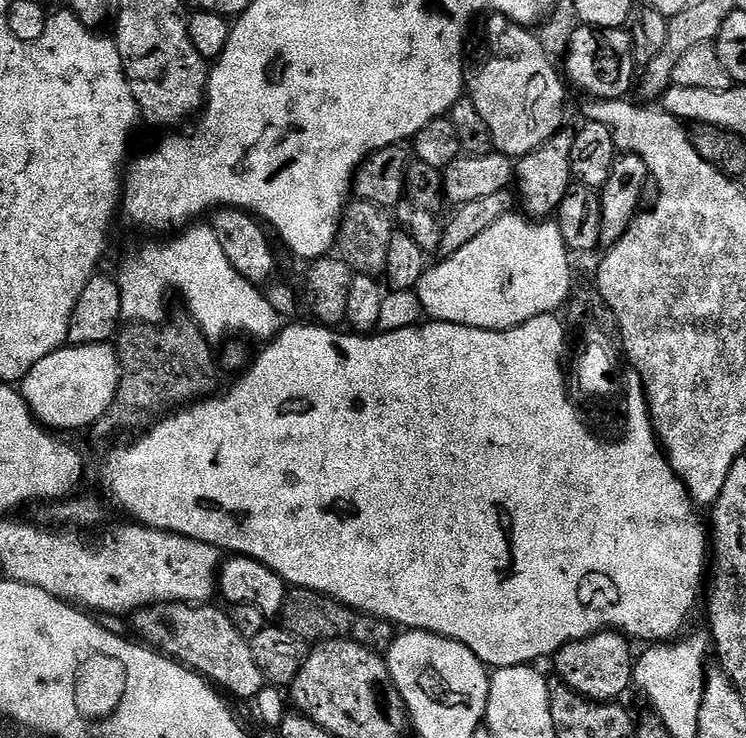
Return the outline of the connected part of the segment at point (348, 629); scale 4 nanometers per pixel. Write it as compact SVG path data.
M292 588L289 591L278 620L287 632L312 646L326 640L353 640L384 654L394 639L394 628L388 621L365 616L363 612L356 612L339 602L330 602L329 597L309 588Z

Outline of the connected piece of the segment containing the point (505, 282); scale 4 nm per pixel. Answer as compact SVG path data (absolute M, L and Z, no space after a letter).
M519 215L503 216L494 222L494 226L490 226L490 230L482 230L482 234L466 242L462 250L441 259L437 268L436 265L429 267L424 273L418 285L418 293L423 311L433 321L501 332L530 322L530 318L535 316L555 313L560 310L556 308L563 306L564 299L573 295L572 264L568 261L570 253L564 244L560 227L555 222L533 222Z

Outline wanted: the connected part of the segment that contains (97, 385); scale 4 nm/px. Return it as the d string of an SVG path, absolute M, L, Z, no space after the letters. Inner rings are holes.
M111 343L91 344L90 346L65 346L54 354L46 354L38 366L26 374L18 391L23 396L32 415L49 430L60 434L76 432L79 428L91 429L108 413L109 406L114 402L116 392L120 388L120 353Z

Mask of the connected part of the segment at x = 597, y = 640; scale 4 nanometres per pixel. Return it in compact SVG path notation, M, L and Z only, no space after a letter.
M609 630L599 632L596 636L589 636L586 640L575 640L556 651L555 675L560 683L567 688L573 688L580 696L588 700L601 702L616 702L620 695L634 684L634 652L628 649L629 637Z

